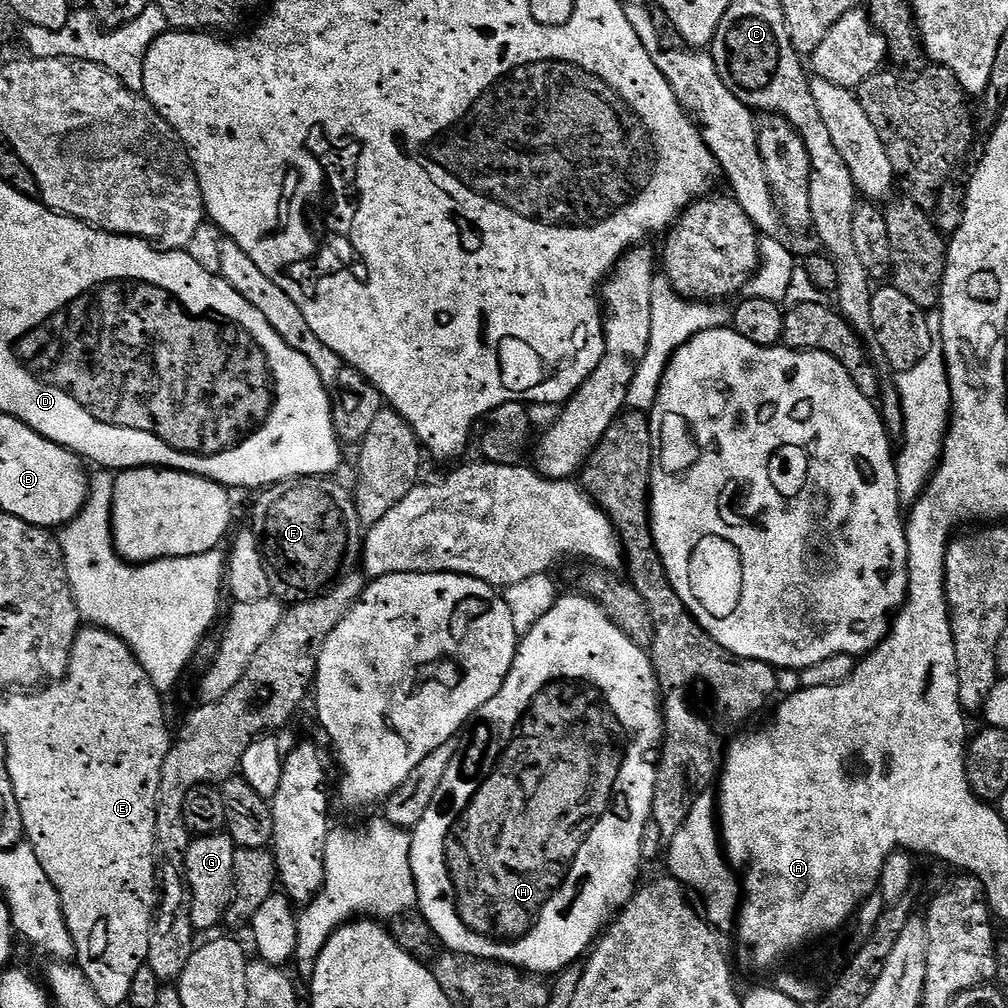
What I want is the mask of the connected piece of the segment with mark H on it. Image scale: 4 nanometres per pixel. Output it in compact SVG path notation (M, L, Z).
M583 594L575 595L561 595L557 599L556 605L550 610L550 614L544 615L542 622L538 622L538 626L534 626L534 630L530 630L519 641L512 669L502 686L502 690L498 690L498 694L494 694L494 698L490 698L490 702L486 702L486 706L479 708L470 717L468 723L464 725L462 729L464 741L459 741L454 762L450 762L450 770L446 770L442 783L438 786L438 791L434 793L434 798L431 800L428 809L426 809L426 814L422 814L422 822L418 822L418 826L411 829L410 832L412 837L412 873L416 883L418 911L424 915L426 922L430 922L432 932L439 938L441 945L449 952L460 952L464 956L473 956L479 960L496 960L500 964L509 964L515 968L523 968L524 971L533 974L545 974L544 972L559 974L568 965L577 963L593 947L594 941L607 929L613 917L621 910L627 908L629 900L632 899L638 887L636 879L640 876L640 864L642 865L644 860L642 841L645 833L650 828L652 803L654 802L654 786L656 785L656 770L660 766L660 750L664 743L662 697L660 687L656 681L656 672L652 669L651 655L645 649L639 648L634 642L630 642L630 638L626 638L626 634L622 634L622 630L618 630L618 626L614 626L614 622L610 622L610 618L593 600Z

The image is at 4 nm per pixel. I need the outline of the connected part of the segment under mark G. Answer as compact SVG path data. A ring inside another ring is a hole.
M224 832L210 836L196 836L184 855L184 879L188 881L188 894L192 897L192 927L203 934L225 923L228 907L232 904L232 879L236 844Z

